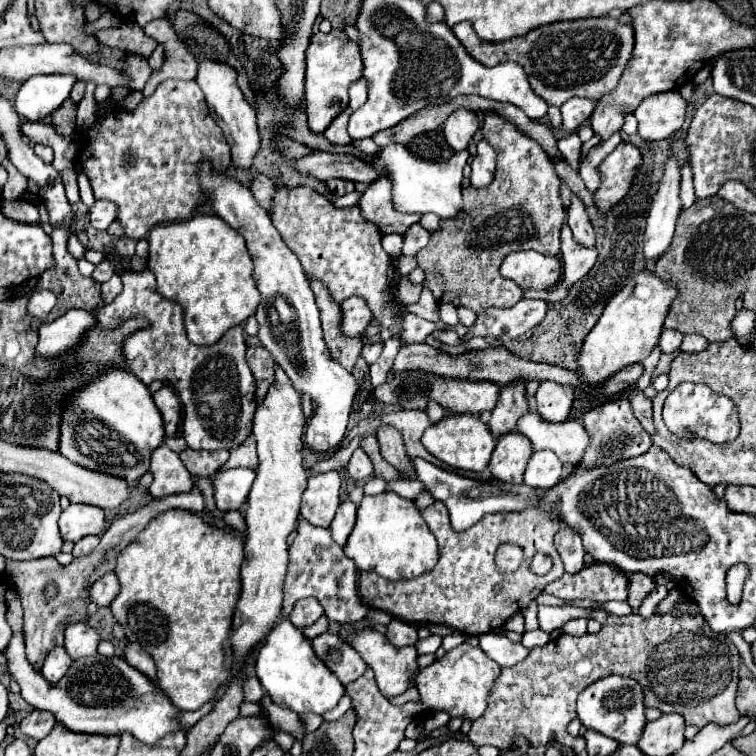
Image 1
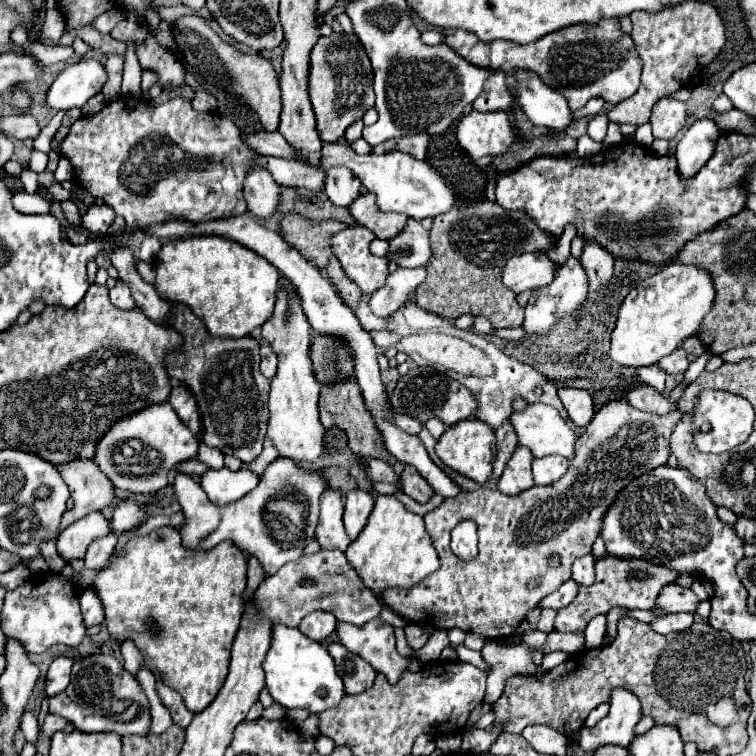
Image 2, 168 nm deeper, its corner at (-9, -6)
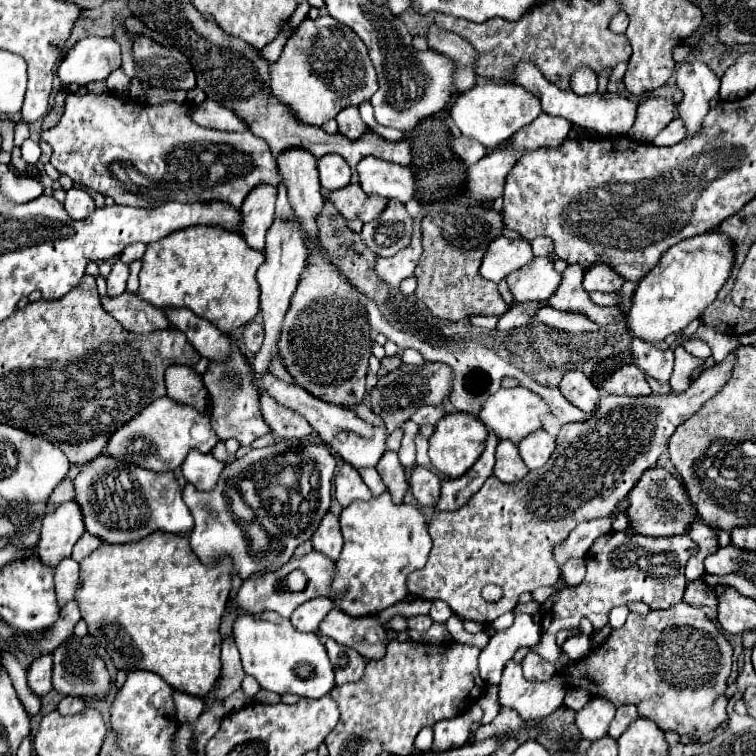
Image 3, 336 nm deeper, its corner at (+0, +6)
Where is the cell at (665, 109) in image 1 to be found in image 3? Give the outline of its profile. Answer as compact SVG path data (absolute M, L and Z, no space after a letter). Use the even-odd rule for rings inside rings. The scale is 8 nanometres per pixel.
M680 92L674 94L672 100L666 98L648 98L642 104L638 104L638 116L634 126L630 128L630 134L634 140L644 140L646 144L654 140L654 136L670 124L674 118L674 106L680 102Z

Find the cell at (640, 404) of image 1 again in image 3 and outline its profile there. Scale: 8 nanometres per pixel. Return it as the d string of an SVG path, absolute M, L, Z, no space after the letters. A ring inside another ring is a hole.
M634 364L622 366L618 372L614 372L612 378L608 378L602 388L612 394L628 394L628 396L650 396L652 390L646 382L646 376L640 368Z

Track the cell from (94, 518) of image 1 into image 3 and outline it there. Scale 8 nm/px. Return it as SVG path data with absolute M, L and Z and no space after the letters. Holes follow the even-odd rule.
M76 500L72 502L64 502L58 506L58 510L52 516L44 516L42 520L42 532L40 532L40 540L38 540L38 556L44 564L50 566L58 566L58 562L62 558L68 558L72 554L72 546L76 544L76 540L86 532L84 528L84 516L82 516L82 508Z

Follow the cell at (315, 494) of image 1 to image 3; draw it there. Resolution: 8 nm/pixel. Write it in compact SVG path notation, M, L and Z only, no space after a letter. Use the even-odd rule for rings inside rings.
M326 512L320 526L312 534L314 550L324 552L332 560L336 560L342 552L342 534L340 534L340 522L338 516L332 512Z

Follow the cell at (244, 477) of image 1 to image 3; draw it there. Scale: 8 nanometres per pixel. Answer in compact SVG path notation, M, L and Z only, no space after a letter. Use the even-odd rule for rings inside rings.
M192 450L192 452L188 452L188 456L180 468L182 468L184 478L190 484L194 484L196 488L214 490L222 470L226 468L226 462L216 460L212 454L202 454L202 452Z

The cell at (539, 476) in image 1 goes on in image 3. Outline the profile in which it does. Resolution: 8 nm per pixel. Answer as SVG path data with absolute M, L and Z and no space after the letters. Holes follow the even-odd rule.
M540 430L540 432L534 432L532 436L528 436L528 440L520 442L518 448L520 448L520 456L522 456L524 464L530 470L536 470L548 462L550 454L556 448L556 442L554 442L554 436L550 436L546 430Z

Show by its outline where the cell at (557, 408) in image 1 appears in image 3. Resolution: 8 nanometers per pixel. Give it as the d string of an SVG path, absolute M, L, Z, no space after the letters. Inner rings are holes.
M580 370L564 372L562 382L560 382L558 388L570 404L580 408L582 412L588 412L588 414L594 412L594 408L598 404L598 398L600 398L600 392Z

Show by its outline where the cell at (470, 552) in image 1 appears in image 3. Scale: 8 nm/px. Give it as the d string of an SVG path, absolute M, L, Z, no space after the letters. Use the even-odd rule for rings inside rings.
M730 354L726 360L706 370L700 378L692 380L688 390L670 394L650 394L650 396L618 396L606 394L600 398L598 408L592 418L576 424L564 424L556 436L556 450L550 460L538 468L530 470L520 482L504 484L496 476L490 476L484 486L458 510L434 512L428 524L432 536L432 552L424 568L408 576L408 592L424 600L444 600L456 616L462 620L474 620L480 624L490 624L498 616L512 612L518 604L518 596L524 592L534 592L540 586L550 586L558 578L556 562L552 560L552 548L568 538L568 534L582 522L606 518L612 508L624 500L626 492L632 490L636 480L642 476L644 468L656 466L660 454L666 450L674 430L688 420L700 406L710 400L728 380L728 372L734 364ZM486 584L496 584L502 588L502 598L498 602L486 602L482 598L482 588Z

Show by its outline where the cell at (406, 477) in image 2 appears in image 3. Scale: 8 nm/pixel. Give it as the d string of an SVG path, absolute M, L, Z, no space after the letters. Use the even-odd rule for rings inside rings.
M414 466L410 478L408 478L408 486L414 494L414 498L422 504L422 506L430 506L436 502L436 496L440 496L440 478L426 470L424 466Z

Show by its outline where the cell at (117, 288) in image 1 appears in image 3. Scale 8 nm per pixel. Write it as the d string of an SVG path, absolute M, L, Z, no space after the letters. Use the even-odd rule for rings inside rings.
M116 262L114 266L112 266L112 272L110 272L110 276L106 278L106 282L108 282L108 296L120 296L124 290L126 290L126 280L128 280L128 274L130 274L130 270L128 270L128 264L124 264L124 262Z

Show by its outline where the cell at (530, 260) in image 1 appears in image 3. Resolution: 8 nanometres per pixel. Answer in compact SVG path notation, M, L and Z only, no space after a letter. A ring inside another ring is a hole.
M496 238L480 266L480 274L492 282L506 280L512 272L518 272L526 264L534 260L532 246L528 240L510 240L510 238Z

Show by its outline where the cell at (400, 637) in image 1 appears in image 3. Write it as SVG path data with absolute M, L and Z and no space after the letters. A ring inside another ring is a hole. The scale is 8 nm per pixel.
M410 616L410 618L406 618L406 624L408 624L408 630L426 632L432 626L432 620L430 620L430 616Z

